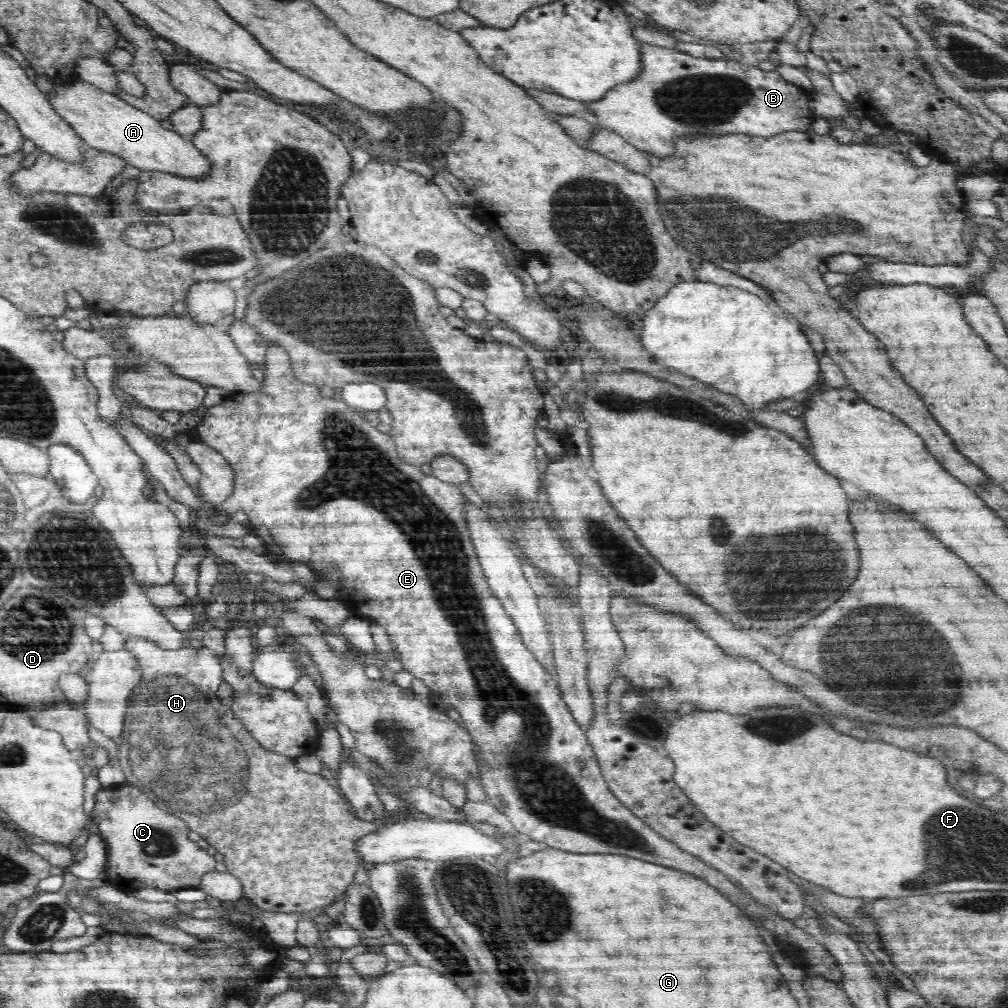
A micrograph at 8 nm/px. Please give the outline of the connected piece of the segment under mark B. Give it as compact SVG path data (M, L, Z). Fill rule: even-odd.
M638 41L638 46L640 74L632 80L616 84L600 100L586 102L586 107L590 107L598 124L616 132L628 144L644 152L656 152L656 156L672 156L672 140L676 140L676 136L684 136L684 132L716 132L716 136L740 133L768 138L788 130L811 131L814 116L808 108L808 94L781 74L726 58L694 58L677 49L660 48L659 45L647 42Z

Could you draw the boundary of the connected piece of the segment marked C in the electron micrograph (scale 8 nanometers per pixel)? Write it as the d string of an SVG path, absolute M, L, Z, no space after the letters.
M122 783L114 788L101 788L95 795L96 806L91 817L98 818L99 836L106 844L107 864L104 880L107 884L127 893L133 893L147 886L160 890L176 891L184 888L198 887L204 874L214 872L216 860L206 849L198 847L197 842L188 838L191 829L184 820L176 819L171 812L160 808L150 797L146 796L132 783Z

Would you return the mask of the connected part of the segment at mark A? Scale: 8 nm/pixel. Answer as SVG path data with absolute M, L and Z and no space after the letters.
M76 80L68 86L60 86L57 81L50 102L87 147L122 156L125 164L142 172L149 170L185 179L200 179L212 170L212 163L200 154L192 140L186 141L176 131L163 128L160 121L136 108L131 100L104 92L87 81Z

